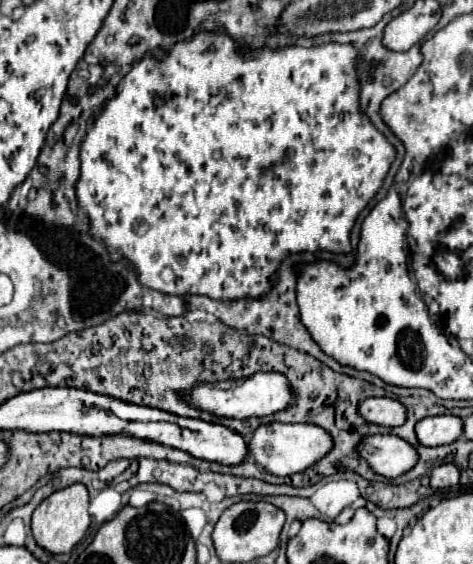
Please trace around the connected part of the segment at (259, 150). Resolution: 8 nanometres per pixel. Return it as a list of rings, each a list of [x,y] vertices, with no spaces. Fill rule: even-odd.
[[[199,32],[197,36],[193,36],[189,42],[179,42],[175,44],[175,48],[169,52],[169,56],[165,58],[143,58],[141,62],[133,64],[131,72],[123,78],[123,82],[119,84],[117,88],[117,96],[111,98],[103,112],[89,124],[89,132],[81,144],[81,178],[77,182],[77,198],[79,198],[79,206],[89,214],[91,218],[91,234],[101,238],[109,252],[111,252],[111,260],[117,262],[121,256],[129,258],[133,262],[133,266],[137,268],[139,272],[139,282],[143,286],[149,286],[149,288],[155,288],[159,292],[165,292],[165,294],[203,294],[203,296],[209,296],[213,300],[235,300],[235,298],[257,298],[261,294],[265,294],[269,288],[271,288],[271,280],[269,276],[277,270],[279,262],[289,254],[289,252],[315,252],[315,250],[331,250],[331,252],[349,252],[351,250],[351,244],[349,244],[349,230],[353,228],[353,222],[357,218],[357,214],[369,204],[369,200],[377,194],[377,190],[381,188],[383,184],[383,178],[395,158],[395,150],[393,146],[387,142],[387,138],[369,122],[369,118],[365,114],[361,114],[359,110],[359,76],[357,76],[357,50],[349,44],[325,44],[325,46],[313,46],[313,48],[297,48],[297,46],[291,46],[291,48],[283,48],[283,50],[257,50],[253,54],[245,54],[245,56],[239,56],[235,54],[235,42],[225,36],[223,32]],[[177,256],[183,256],[185,260],[179,262]],[[163,268],[171,268],[175,272],[175,280],[171,282],[163,282],[161,280],[161,272]]]

